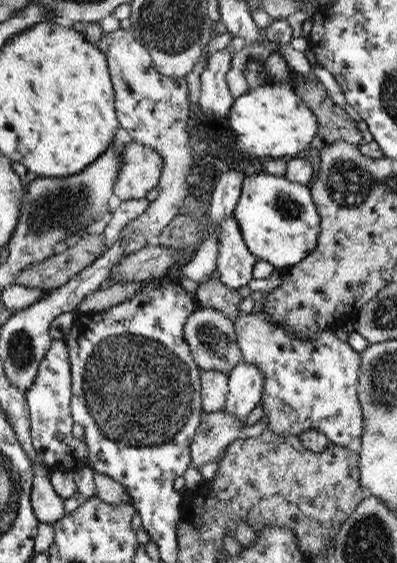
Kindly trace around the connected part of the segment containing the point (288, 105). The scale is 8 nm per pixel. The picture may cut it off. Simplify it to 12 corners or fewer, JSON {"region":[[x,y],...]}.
{"region":[[271,53],[270,83],[234,99],[227,118],[247,156],[290,159],[318,118]]}

